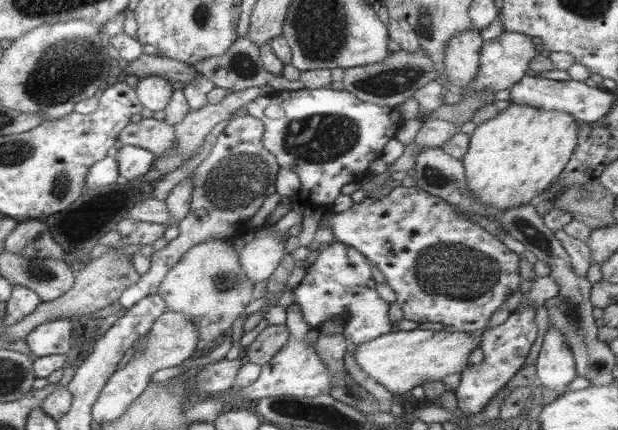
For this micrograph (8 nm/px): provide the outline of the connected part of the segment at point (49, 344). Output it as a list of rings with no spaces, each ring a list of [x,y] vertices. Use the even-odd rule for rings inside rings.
[[[55,318],[37,324],[24,338],[35,357],[65,355],[70,350],[70,318]]]

